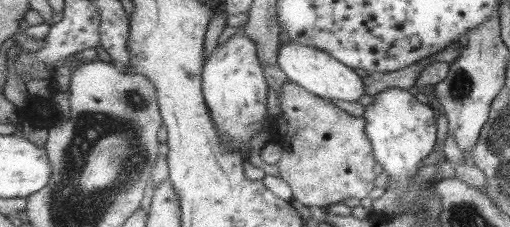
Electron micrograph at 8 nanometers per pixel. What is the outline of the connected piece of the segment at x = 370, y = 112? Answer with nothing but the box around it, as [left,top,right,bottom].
[362,88,437,189]

